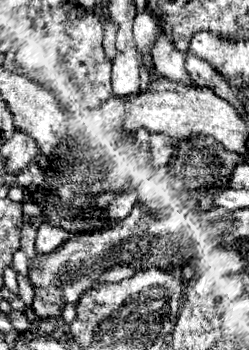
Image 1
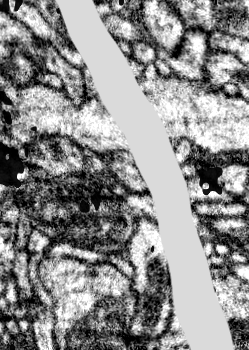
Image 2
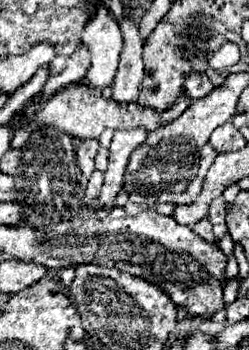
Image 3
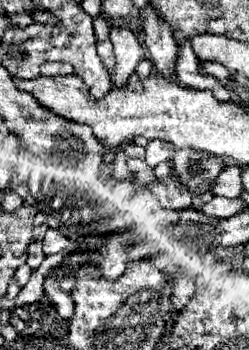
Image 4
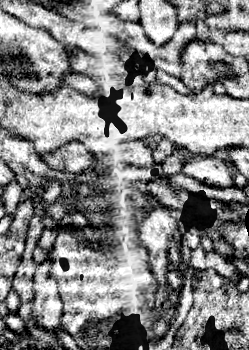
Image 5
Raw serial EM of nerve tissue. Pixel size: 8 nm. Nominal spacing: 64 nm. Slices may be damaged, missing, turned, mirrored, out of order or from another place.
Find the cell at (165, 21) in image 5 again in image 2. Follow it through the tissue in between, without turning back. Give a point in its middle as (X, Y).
(159, 19)

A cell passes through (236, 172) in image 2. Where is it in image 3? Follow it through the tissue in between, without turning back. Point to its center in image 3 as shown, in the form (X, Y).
(0, 187)

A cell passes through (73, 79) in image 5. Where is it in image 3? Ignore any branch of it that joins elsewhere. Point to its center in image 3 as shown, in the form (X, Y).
(197, 85)

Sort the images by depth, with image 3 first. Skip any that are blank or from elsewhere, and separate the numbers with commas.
3, 1, 4, 2, 5

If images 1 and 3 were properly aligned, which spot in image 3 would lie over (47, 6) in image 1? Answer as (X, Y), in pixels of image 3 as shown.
(201, 10)

